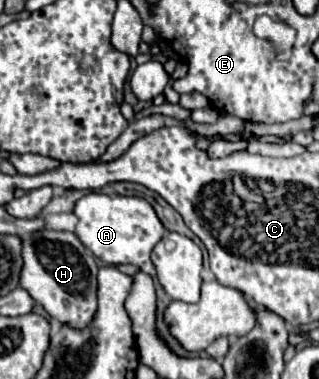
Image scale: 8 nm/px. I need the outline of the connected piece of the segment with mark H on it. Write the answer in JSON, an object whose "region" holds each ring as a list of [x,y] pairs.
{"region":[[[37,230],[21,238],[23,268],[19,286],[25,288],[53,318],[67,326],[87,326],[97,306],[97,264],[73,232]]]}

